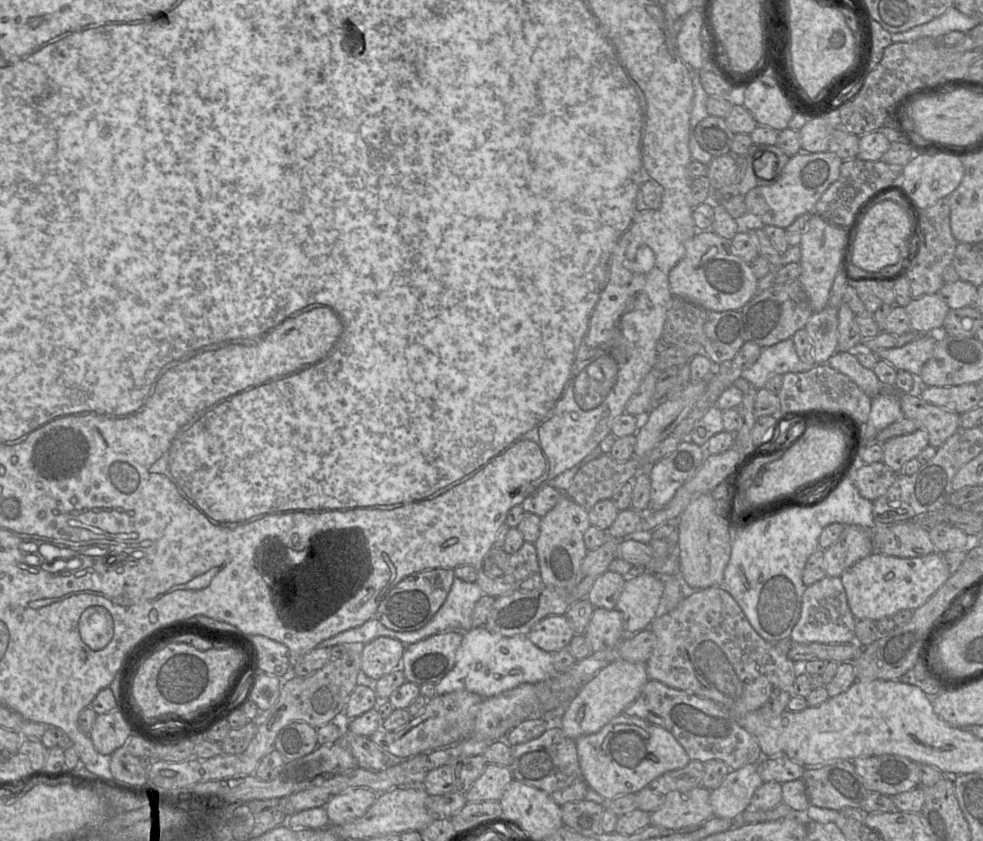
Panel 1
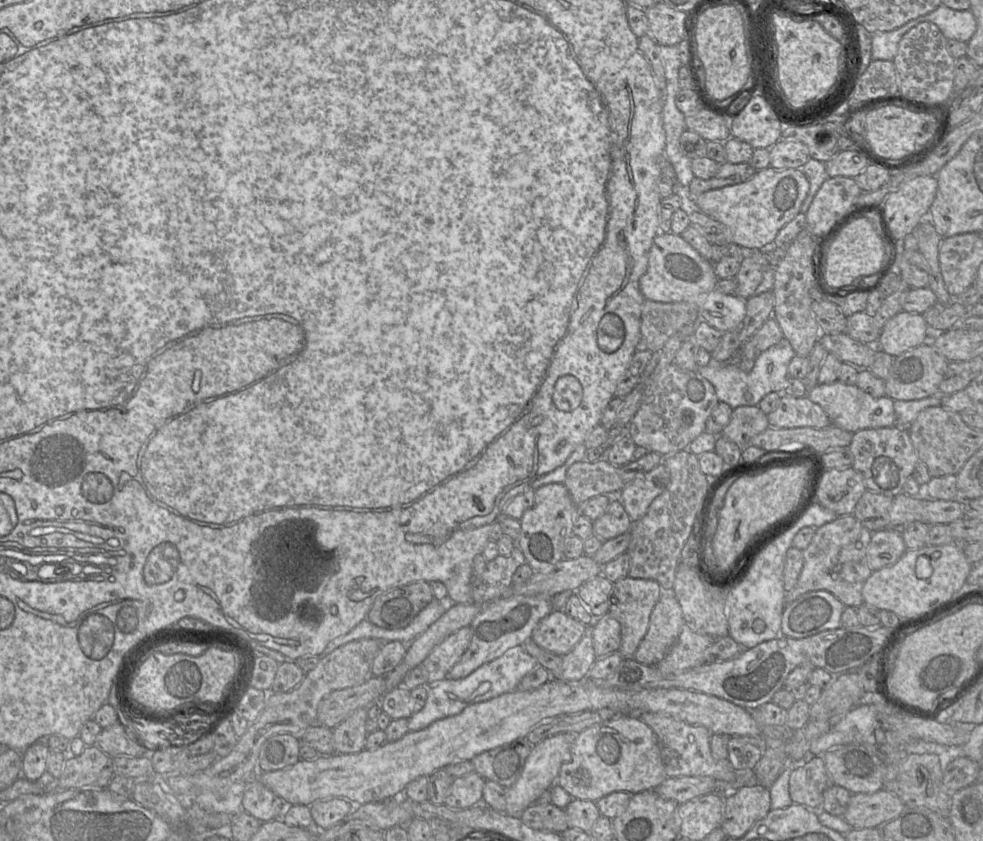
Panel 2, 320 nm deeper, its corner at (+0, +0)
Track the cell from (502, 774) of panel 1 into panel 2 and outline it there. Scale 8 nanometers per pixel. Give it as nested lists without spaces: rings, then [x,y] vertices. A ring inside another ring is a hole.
[[[473,773],[454,779],[444,804],[452,809],[466,809],[481,804],[485,779]]]

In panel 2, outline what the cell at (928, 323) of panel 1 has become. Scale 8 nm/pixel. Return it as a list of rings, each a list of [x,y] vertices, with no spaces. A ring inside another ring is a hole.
[[[901,311],[882,328],[877,348],[898,357],[927,342],[927,327],[921,314]]]

